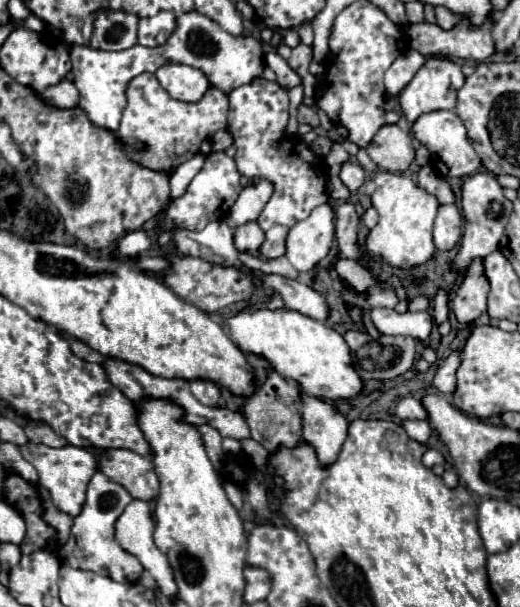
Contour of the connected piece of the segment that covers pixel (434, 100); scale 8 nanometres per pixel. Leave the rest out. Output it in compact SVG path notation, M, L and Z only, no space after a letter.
M429 57L425 65L415 73L415 77L409 81L409 85L399 93L399 105L403 109L403 115L409 123L415 123L423 113L439 111L439 109L455 109L455 99L445 99L449 91L459 91L463 87L465 75L461 73L461 67L447 59L447 57Z

